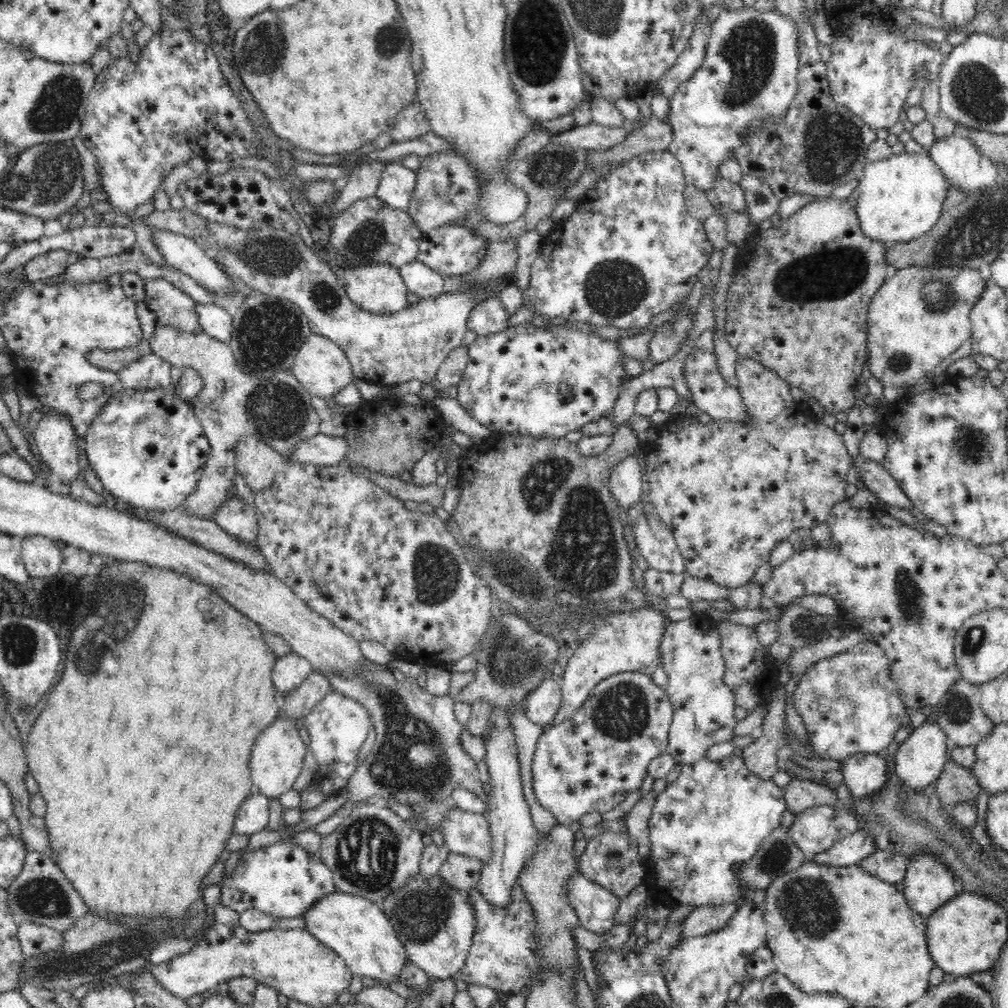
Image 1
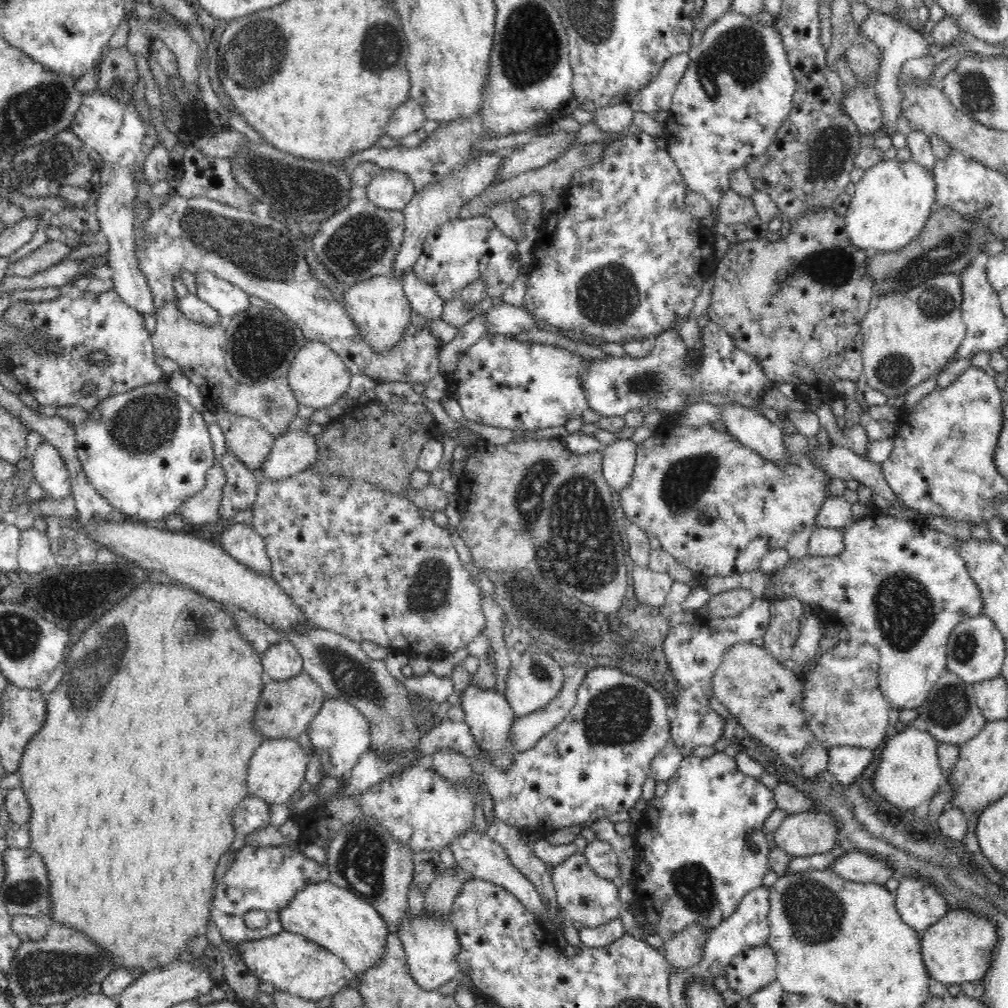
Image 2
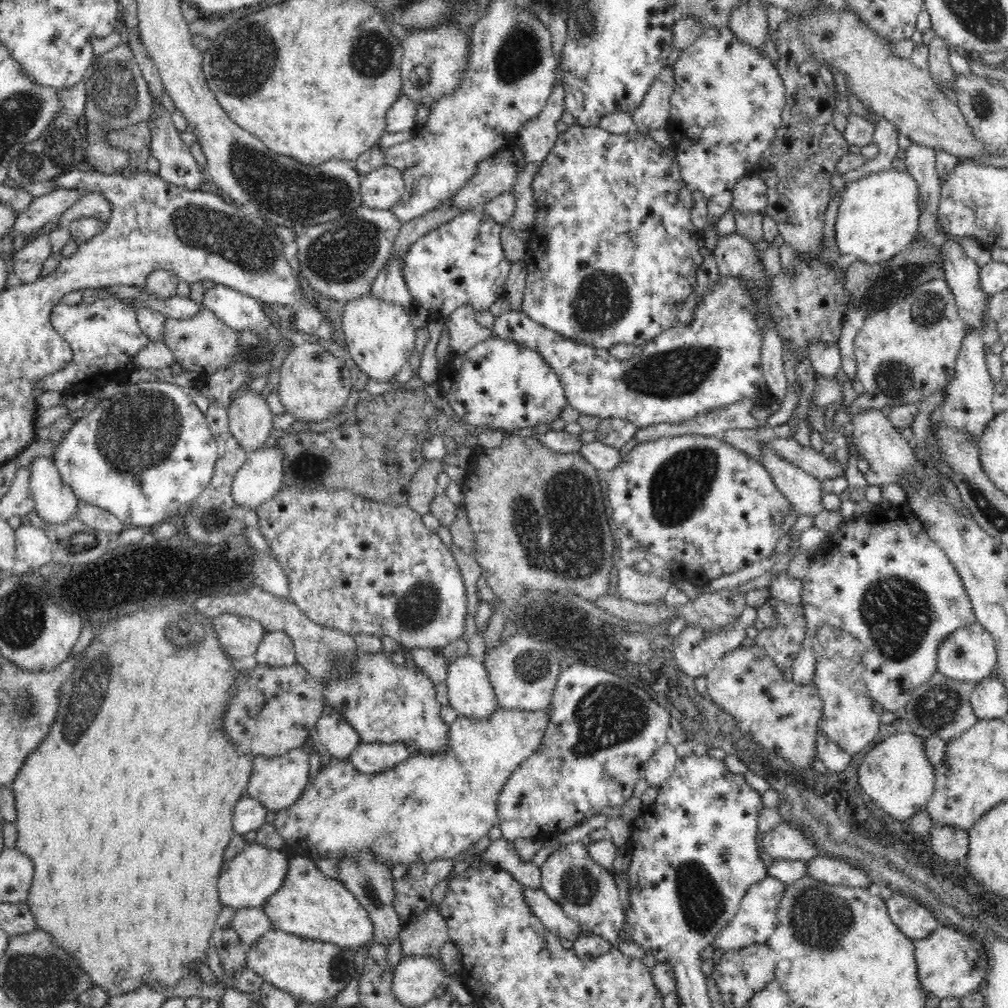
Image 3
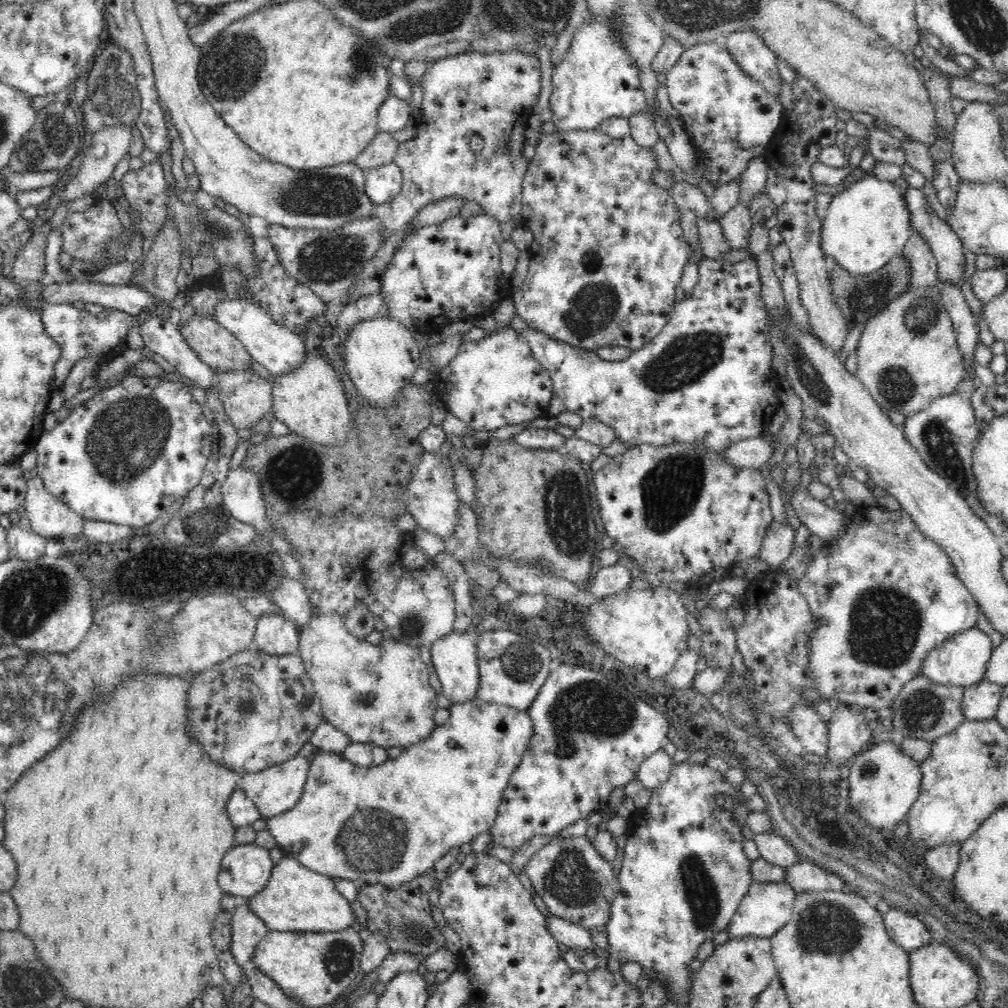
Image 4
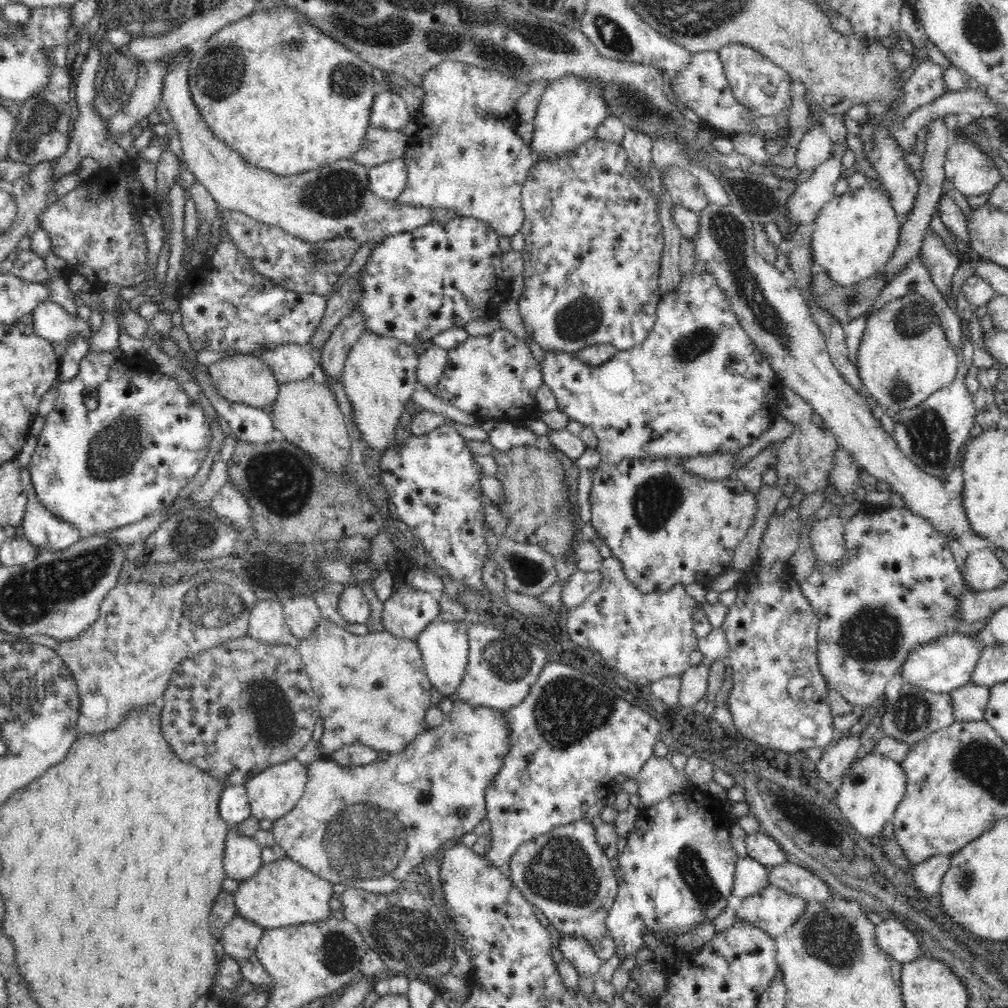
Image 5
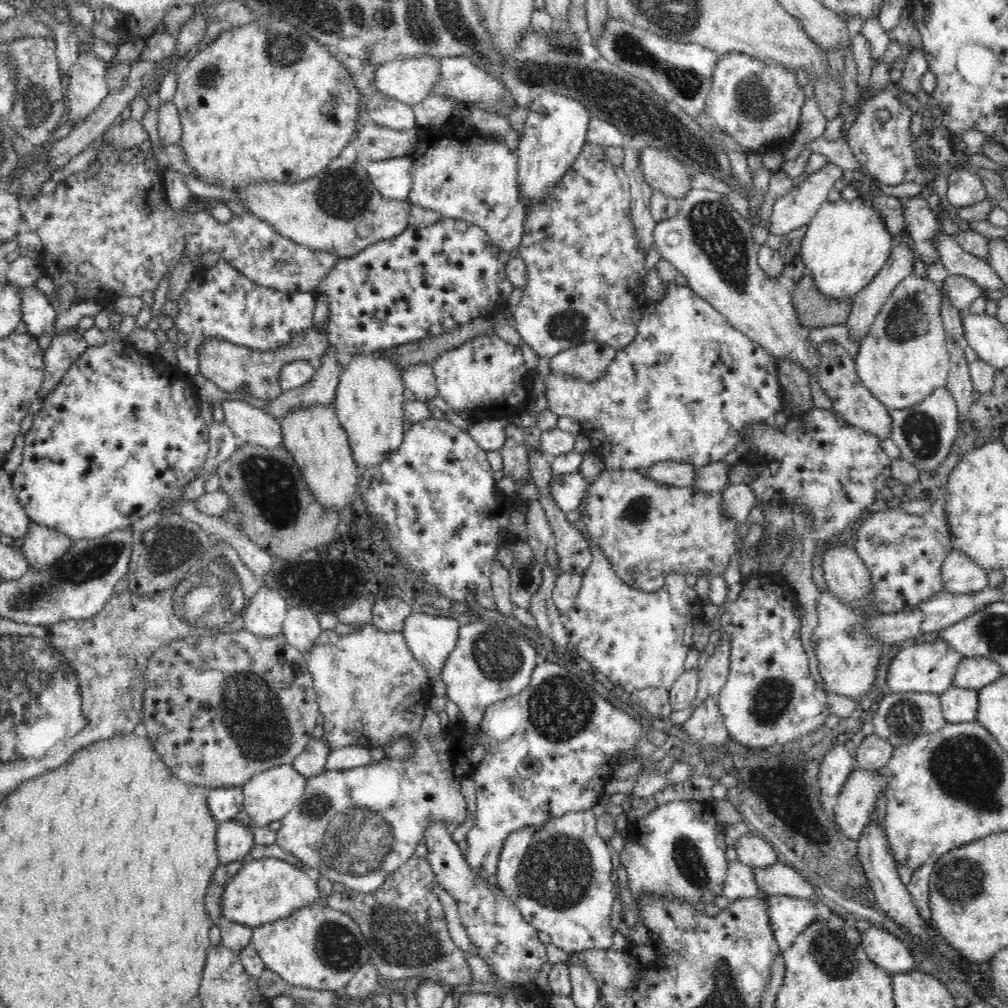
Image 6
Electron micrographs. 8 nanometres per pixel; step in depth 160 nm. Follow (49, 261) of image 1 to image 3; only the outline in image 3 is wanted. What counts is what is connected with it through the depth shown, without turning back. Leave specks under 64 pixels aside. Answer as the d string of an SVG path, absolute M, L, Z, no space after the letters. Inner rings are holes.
M33 236L27 246L13 253L13 266L16 277L22 284L32 283L41 277L44 262L52 253L49 236Z

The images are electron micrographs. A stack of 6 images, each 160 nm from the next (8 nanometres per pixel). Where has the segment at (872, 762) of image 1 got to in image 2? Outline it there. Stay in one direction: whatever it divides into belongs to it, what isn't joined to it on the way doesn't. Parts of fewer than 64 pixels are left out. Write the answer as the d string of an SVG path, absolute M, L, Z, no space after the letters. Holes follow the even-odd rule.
M835 746L828 750L827 771L842 785L852 784L870 766L874 752L859 747Z

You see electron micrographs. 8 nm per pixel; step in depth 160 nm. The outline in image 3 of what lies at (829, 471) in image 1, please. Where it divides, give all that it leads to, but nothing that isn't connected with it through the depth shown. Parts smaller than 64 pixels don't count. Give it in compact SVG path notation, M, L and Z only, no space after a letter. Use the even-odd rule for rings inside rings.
M686 434L673 437L664 436L656 440L650 440L650 442L644 442L644 444L636 445L627 455L624 455L620 464L614 467L608 475L602 474L602 476L606 478L608 484L607 505L613 508L611 521L619 528L620 534L630 535L640 542L650 554L660 556L668 564L670 570L672 570L672 578L674 580L689 580L697 586L708 584L714 578L736 572L753 562L768 558L768 556L774 553L782 532L789 525L792 525L793 519L797 520L799 515L797 512L794 512L787 499L784 498L784 495L778 491L771 474L762 463L747 456L746 453L732 447L732 445L722 439L712 436Z

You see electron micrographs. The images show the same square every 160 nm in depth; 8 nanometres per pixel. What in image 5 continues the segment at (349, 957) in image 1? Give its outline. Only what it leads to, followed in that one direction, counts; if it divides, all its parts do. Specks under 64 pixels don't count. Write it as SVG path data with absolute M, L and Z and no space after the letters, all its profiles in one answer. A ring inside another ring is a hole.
M286 856L269 863L263 862L256 874L239 882L233 897L237 916L262 926L266 930L313 923L332 917L328 903L332 898L332 893L333 883L320 878Z

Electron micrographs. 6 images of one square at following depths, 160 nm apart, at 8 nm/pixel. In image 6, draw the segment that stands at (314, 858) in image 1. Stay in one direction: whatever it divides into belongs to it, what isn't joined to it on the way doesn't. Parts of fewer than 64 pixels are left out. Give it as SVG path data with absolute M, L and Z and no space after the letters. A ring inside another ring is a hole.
M233 820L220 822L216 832L216 846L219 862L224 866L234 860L248 862L246 856L255 853L253 828Z

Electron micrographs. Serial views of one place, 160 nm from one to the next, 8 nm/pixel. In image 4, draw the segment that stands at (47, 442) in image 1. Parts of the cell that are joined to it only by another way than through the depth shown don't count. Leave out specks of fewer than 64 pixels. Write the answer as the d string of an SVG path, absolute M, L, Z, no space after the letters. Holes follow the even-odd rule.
M39 476L27 480L22 512L30 520L30 529L46 539L78 538L83 532L84 517L48 493Z

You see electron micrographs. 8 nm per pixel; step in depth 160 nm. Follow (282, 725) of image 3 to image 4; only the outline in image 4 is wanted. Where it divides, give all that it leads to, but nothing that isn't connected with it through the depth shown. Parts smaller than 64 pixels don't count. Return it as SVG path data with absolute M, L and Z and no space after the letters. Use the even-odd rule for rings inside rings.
M252 646L236 654L232 654L225 661L219 662L215 665L203 668L200 672L196 673L196 678L192 682L192 690L188 690L188 731L192 735L192 739L199 742L204 749L204 753L212 759L212 761L227 767L230 771L246 774L256 773L277 763L286 762L290 758L297 756L300 749L311 740L316 728L325 722L322 715L320 698L314 692L314 684L310 675L306 672L306 667L302 661L300 654L285 654L285 655L270 655L258 648Z

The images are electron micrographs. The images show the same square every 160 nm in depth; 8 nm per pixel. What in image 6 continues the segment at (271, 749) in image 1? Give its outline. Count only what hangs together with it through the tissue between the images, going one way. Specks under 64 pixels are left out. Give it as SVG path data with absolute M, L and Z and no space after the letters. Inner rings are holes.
M293 764L276 766L264 773L255 774L242 786L243 809L255 826L267 826L274 821L282 821L293 806L304 796L307 778L298 774Z

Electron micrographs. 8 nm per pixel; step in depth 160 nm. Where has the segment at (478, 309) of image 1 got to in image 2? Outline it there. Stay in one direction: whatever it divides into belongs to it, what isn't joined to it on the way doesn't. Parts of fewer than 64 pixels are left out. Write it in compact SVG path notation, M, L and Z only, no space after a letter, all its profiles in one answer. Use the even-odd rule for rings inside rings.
M503 302L490 308L486 315L486 329L490 335L516 335L536 330L536 319L526 308Z

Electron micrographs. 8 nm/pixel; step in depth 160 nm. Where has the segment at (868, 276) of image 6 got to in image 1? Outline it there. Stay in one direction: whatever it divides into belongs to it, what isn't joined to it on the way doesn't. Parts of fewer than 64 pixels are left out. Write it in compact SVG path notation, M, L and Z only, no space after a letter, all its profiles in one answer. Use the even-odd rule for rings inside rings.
M901 153L889 156L884 160L867 164L858 185L860 194L857 198L856 212L862 227L862 233L872 241L892 245L918 239L936 225L944 208L949 184L943 172L936 166L931 156L926 153Z

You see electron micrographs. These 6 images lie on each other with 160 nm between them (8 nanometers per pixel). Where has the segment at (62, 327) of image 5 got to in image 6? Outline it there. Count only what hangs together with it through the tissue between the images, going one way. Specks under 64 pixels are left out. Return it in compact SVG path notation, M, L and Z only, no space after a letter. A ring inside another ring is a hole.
M20 287L22 320L27 324L28 333L34 337L42 334L56 336L53 324L58 316L47 295L33 287Z

